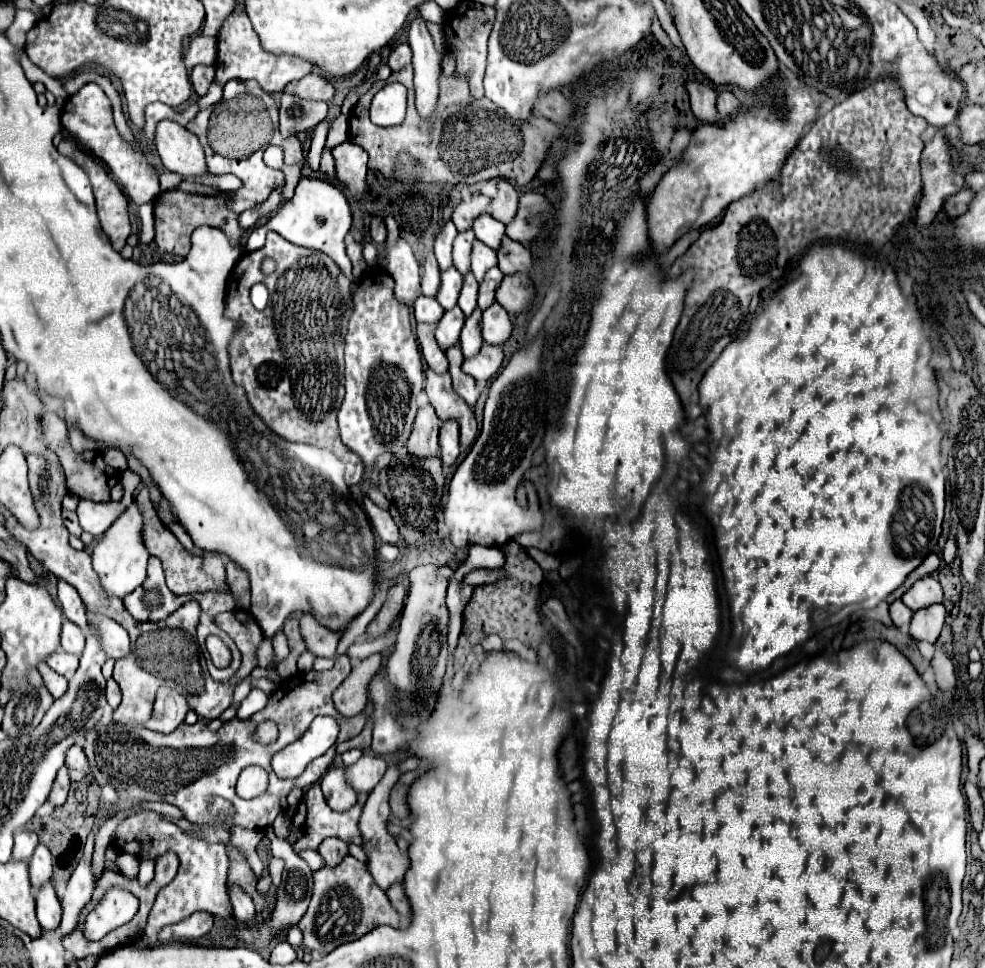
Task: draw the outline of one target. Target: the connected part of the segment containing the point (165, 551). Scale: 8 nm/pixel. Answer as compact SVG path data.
M142 487L136 497L140 513L142 513L142 543L148 549L150 555L158 557L162 561L164 573L166 573L166 585L174 595L184 595L184 593L204 593L204 591L224 591L226 589L226 571L224 571L224 561L220 555L214 553L204 553L204 555L188 555L180 541L170 533L170 529L158 521L156 511L152 509L152 501L148 495L148 489Z

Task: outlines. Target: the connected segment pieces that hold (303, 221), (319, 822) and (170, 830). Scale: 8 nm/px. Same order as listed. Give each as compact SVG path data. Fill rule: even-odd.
M302 177L296 187L294 197L290 201L286 201L282 205L282 209L266 225L252 231L244 251L252 252L262 248L267 232L274 231L274 233L282 235L284 239L288 239L290 243L310 247L310 249L330 255L340 265L340 269L352 279L352 263L350 263L350 259L346 255L346 247L344 247L344 237L346 237L350 225L352 225L352 213L350 213L350 205L348 205L342 189L328 181L322 181L322 179Z
M312 785L304 797L302 797L302 803L300 803L300 809L306 809L306 833L304 835L298 835L296 833L296 815L292 819L292 827L290 827L290 837L288 837L288 843L294 847L294 851L300 851L300 849L318 849L318 843L322 843L322 839L326 837L338 837L342 841L350 841L350 843L356 843L356 845L362 845L362 837L360 837L360 831L358 831L358 819L360 819L360 813L362 813L362 807L364 807L364 801L366 801L366 795L360 795L358 797L358 803L354 805L354 809L350 811L344 811L344 813L336 813L328 807L328 803L324 801L322 797L322 791L318 785Z
M118 801L116 805L110 807L106 819L116 817L118 813L128 813L118 823L114 837L112 837L112 845L120 853L134 855L138 861L148 861L148 859L156 861L160 855L164 855L168 851L174 851L180 859L176 877L166 887L162 887L158 891L154 907L149 912L146 935L150 937L150 943L156 945L158 931L162 927L178 923L196 911L206 911L206 913L218 915L218 917L232 917L232 907L226 897L226 871L228 871L226 845L224 843L208 843L206 839L194 837L194 835L182 831L172 821L164 819L156 811L148 811L148 809L134 811L132 807L136 807L136 803L126 803L126 801Z

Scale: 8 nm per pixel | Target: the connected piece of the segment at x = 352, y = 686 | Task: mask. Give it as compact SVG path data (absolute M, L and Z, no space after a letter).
M370 655L358 667L354 667L352 673L334 691L332 695L334 707L342 717L350 719L360 711L364 711L368 703L368 683L378 673L380 665L382 665L382 655Z

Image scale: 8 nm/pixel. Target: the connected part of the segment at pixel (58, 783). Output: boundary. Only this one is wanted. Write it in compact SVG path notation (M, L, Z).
M66 765L58 771L58 779L54 781L54 787L52 787L52 793L50 793L50 803L54 805L62 805L66 801L66 795L68 795L68 789L70 789L70 775L68 775L68 769Z

